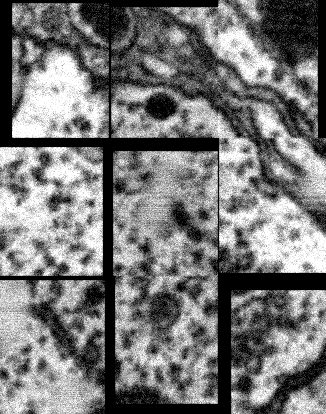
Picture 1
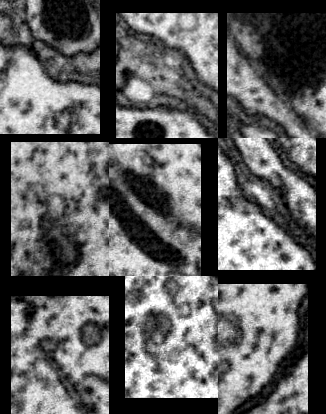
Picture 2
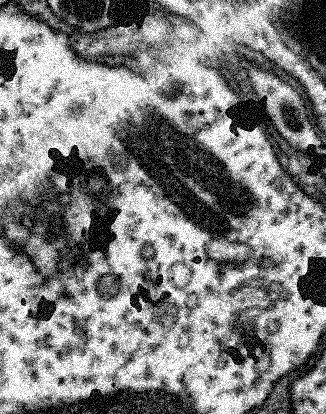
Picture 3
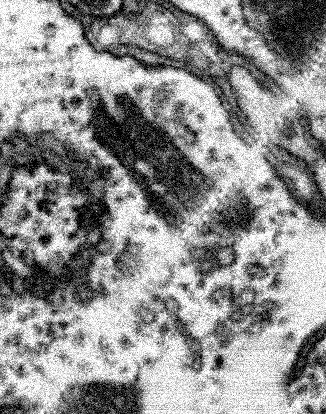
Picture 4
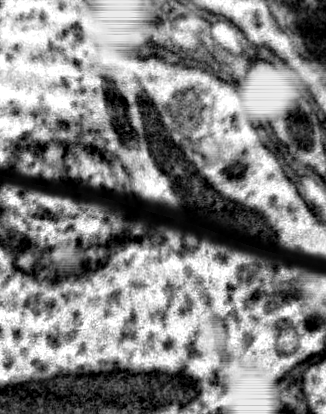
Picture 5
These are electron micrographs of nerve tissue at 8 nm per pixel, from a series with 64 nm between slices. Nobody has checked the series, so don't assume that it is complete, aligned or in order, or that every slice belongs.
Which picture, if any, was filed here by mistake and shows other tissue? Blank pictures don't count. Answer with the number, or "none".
none

